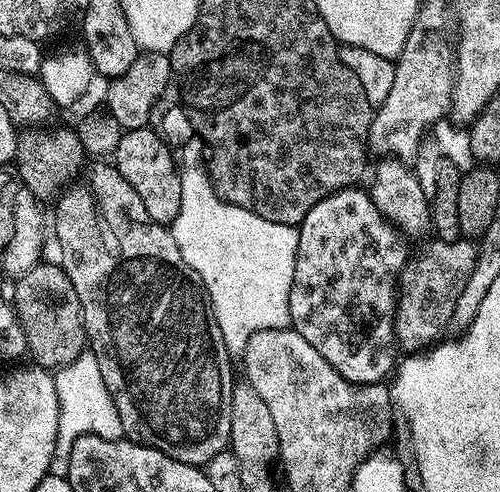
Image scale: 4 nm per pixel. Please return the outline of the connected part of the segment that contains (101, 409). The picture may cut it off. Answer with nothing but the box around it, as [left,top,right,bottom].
[54,350,124,460]

